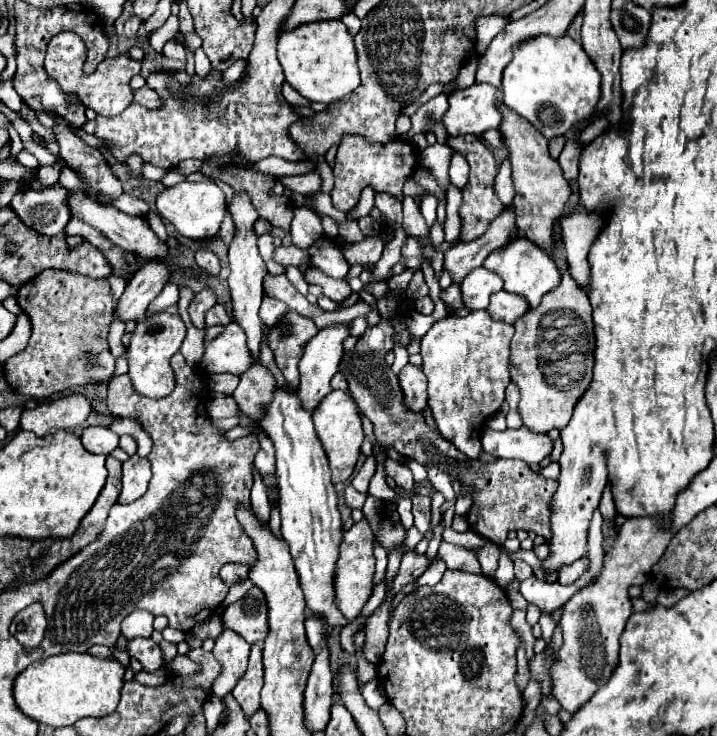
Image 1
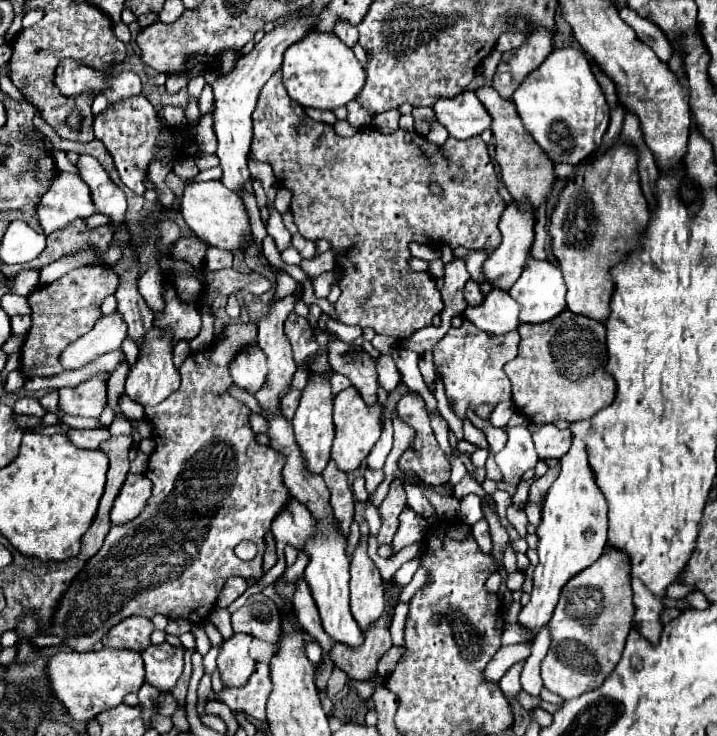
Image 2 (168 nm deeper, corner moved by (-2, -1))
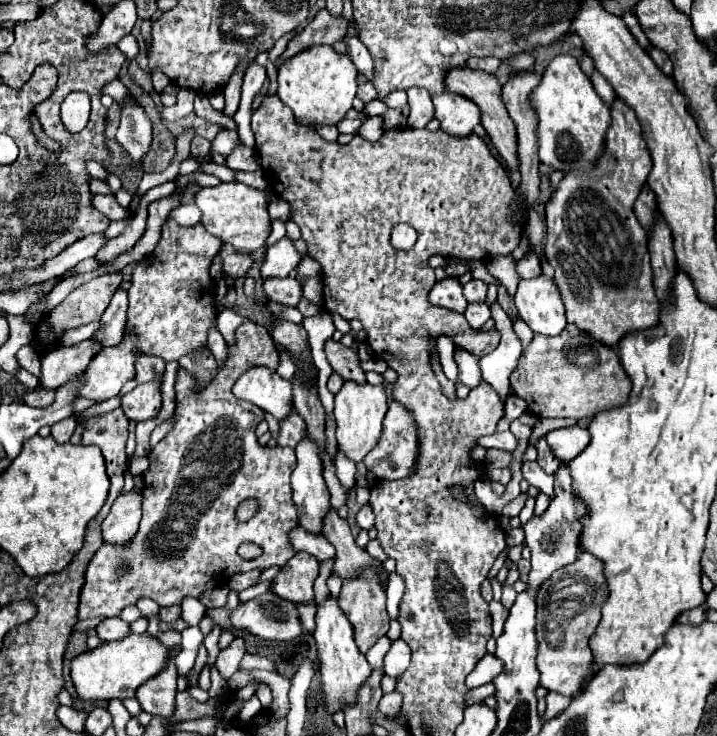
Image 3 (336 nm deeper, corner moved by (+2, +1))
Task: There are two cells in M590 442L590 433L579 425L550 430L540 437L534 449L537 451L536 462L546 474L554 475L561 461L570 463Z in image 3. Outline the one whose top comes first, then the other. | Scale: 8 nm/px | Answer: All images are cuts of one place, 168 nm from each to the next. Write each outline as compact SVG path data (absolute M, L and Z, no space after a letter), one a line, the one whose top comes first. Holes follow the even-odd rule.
M579 425L550 430L543 436L554 456L560 461L570 463L590 442L590 433Z
M540 437L534 449L538 453L538 458L536 458L535 461L539 464L540 469L546 472L546 474L554 475L554 473L558 471L561 461L557 456L554 456L551 448L549 448L548 444L545 442L544 437Z

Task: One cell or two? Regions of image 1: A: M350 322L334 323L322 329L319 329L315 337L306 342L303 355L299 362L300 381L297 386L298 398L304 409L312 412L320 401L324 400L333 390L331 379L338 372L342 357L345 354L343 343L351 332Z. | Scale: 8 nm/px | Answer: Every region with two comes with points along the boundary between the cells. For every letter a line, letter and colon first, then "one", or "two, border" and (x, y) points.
A: one

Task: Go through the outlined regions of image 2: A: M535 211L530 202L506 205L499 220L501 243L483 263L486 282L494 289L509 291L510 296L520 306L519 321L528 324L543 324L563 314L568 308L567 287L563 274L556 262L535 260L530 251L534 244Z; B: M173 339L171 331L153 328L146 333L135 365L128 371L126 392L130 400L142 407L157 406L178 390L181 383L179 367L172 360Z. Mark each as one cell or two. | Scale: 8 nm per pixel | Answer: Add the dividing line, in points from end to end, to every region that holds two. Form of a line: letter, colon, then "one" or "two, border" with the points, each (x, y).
A: two, border (531, 257), (526, 262), (516, 281), (509, 288), (509, 291)
B: one

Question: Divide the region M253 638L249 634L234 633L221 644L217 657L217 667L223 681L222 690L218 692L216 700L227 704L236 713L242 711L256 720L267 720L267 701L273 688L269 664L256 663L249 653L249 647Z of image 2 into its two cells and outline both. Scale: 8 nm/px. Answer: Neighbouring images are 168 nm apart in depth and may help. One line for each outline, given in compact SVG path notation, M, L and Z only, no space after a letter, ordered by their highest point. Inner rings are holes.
M234 633L221 644L217 667L224 687L245 686L249 682L256 666L249 653L252 639L249 634Z
M256 663L254 673L245 686L224 687L216 700L227 704L236 713L242 711L256 720L267 720L267 701L273 685L269 664Z

